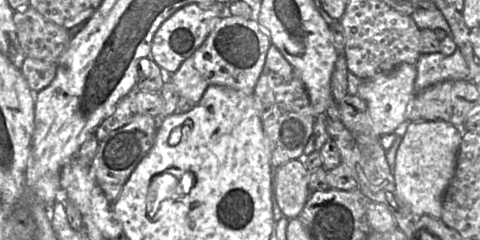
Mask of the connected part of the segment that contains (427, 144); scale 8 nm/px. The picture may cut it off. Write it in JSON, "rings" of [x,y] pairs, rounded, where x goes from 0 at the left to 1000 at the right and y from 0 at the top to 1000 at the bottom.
{"rings":[[[923,500],[856,508],[825,642],[821,750],[831,825],[865,896],[919,913],[923,825],[950,700],[960,592],[954,538]]]}

